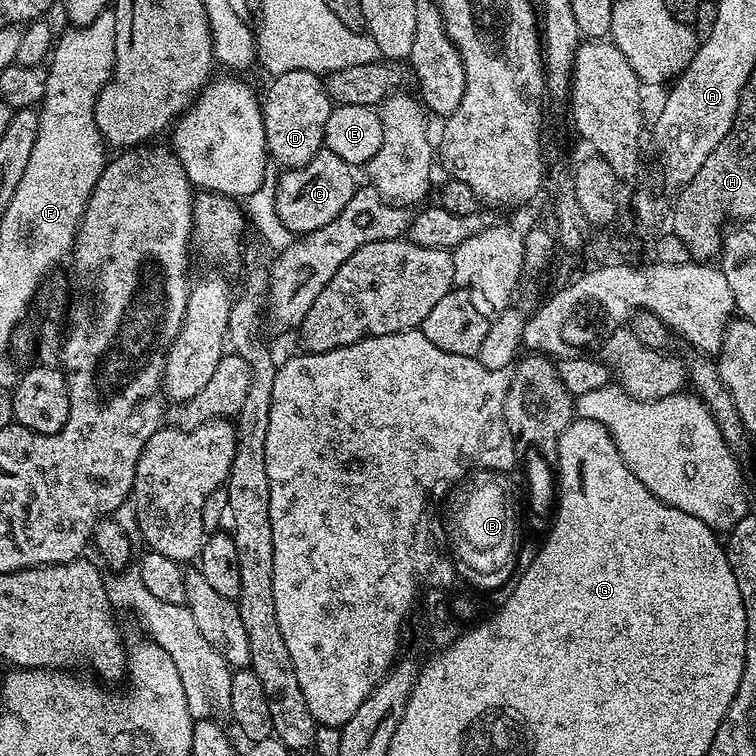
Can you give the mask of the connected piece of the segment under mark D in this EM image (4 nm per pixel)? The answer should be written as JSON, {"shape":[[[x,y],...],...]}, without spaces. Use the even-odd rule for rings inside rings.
{"shape":[[[290,70],[271,81],[268,93],[263,93],[264,133],[269,157],[281,165],[281,169],[301,168],[324,148],[326,118],[333,110],[325,81],[317,73],[306,70]]]}

